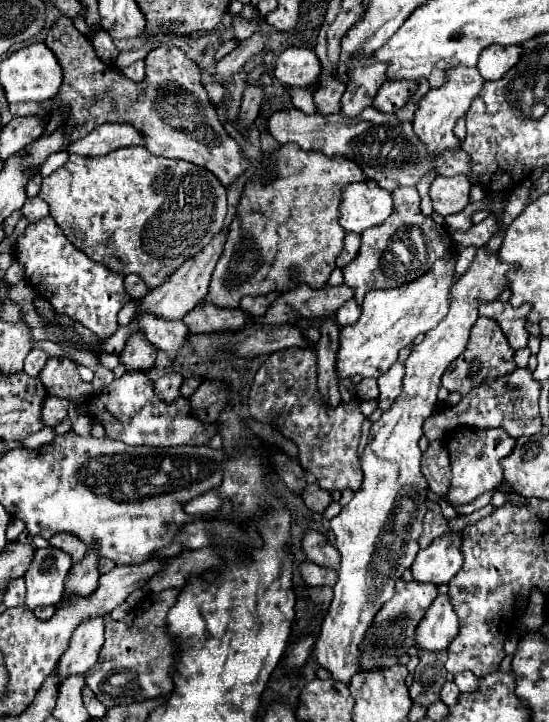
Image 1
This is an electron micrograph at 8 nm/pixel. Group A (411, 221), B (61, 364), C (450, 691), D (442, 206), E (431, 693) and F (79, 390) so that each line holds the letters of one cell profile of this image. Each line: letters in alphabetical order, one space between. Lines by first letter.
A
B F
C
D
E

